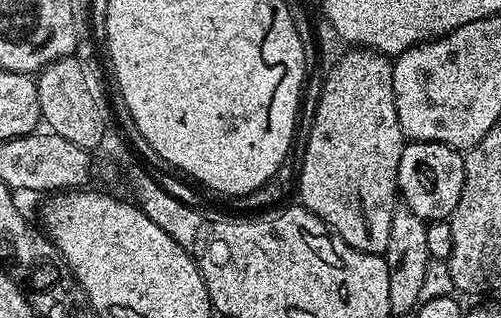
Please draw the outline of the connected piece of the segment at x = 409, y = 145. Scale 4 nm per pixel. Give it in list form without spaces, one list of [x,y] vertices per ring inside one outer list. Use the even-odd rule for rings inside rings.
[[[405,141],[396,181],[403,205],[408,206],[410,212],[414,212],[414,216],[427,223],[451,219],[462,196],[464,159],[465,155],[461,151],[446,144]]]

